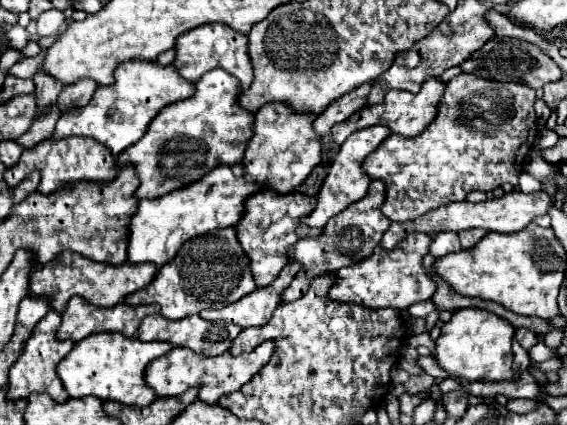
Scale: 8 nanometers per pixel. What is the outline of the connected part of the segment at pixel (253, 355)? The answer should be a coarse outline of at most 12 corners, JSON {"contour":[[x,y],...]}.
{"contour":[[274,342],[232,356],[204,358],[172,348],[148,364],[158,396],[200,388],[216,404],[236,392],[274,354]]}

